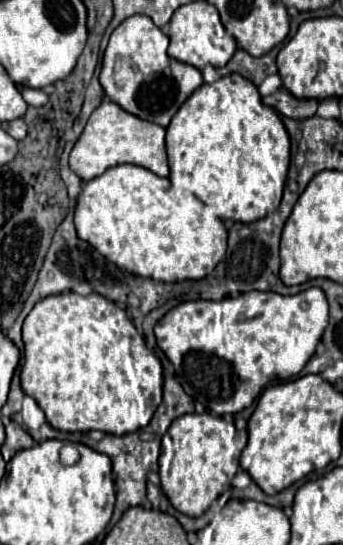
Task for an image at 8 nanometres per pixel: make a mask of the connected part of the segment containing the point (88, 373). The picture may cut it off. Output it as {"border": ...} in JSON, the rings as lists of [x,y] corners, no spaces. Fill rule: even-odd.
{"border":[[[63,292],[37,302],[23,322],[23,366],[21,388],[45,412],[47,422],[65,432],[101,430],[123,436],[145,428],[161,402],[161,362],[145,346],[145,340],[125,310],[119,310],[101,294],[81,296]]]}

